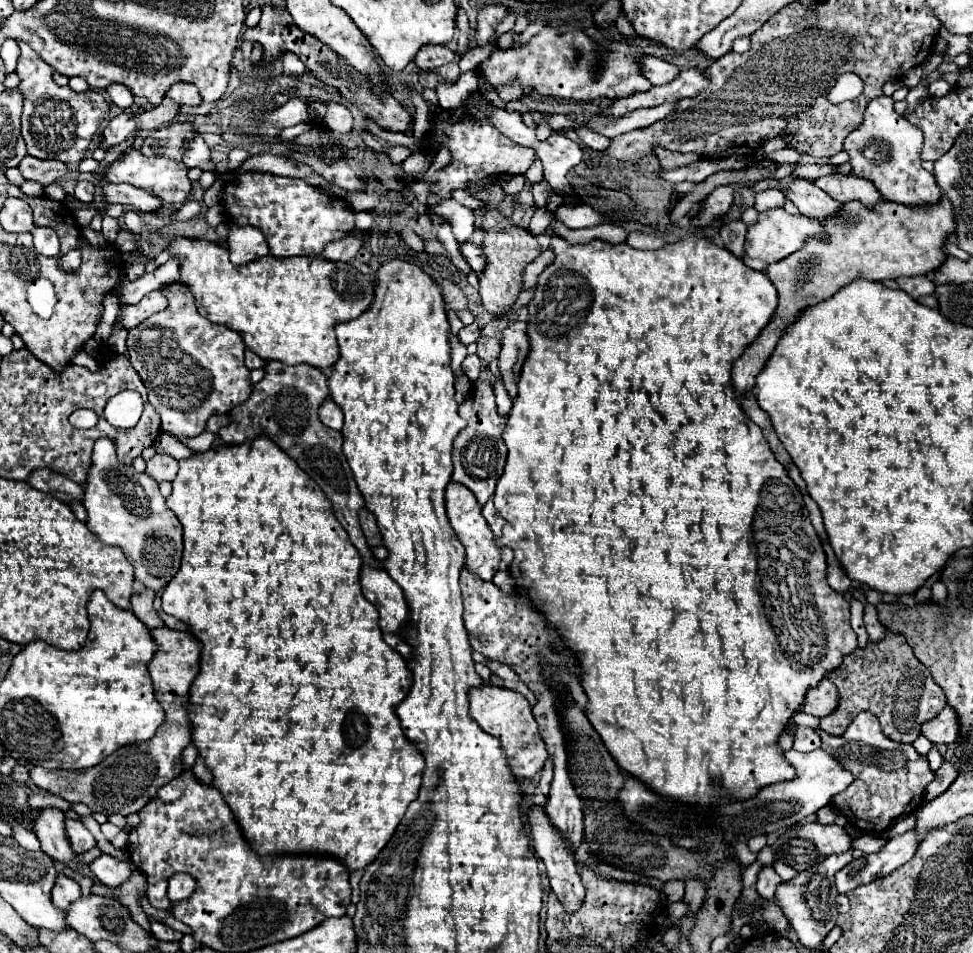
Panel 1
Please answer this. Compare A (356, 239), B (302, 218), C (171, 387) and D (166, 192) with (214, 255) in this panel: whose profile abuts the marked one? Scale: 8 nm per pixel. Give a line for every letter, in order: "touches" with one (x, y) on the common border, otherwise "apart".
A: touches (333, 260)
B: touches (293, 255)
C: touches (208, 318)
D: apart

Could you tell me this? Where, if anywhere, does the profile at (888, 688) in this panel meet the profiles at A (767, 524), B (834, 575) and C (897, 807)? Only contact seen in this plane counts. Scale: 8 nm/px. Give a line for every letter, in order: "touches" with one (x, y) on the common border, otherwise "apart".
A: touches (841, 661)
B: apart
C: touches (879, 724)

